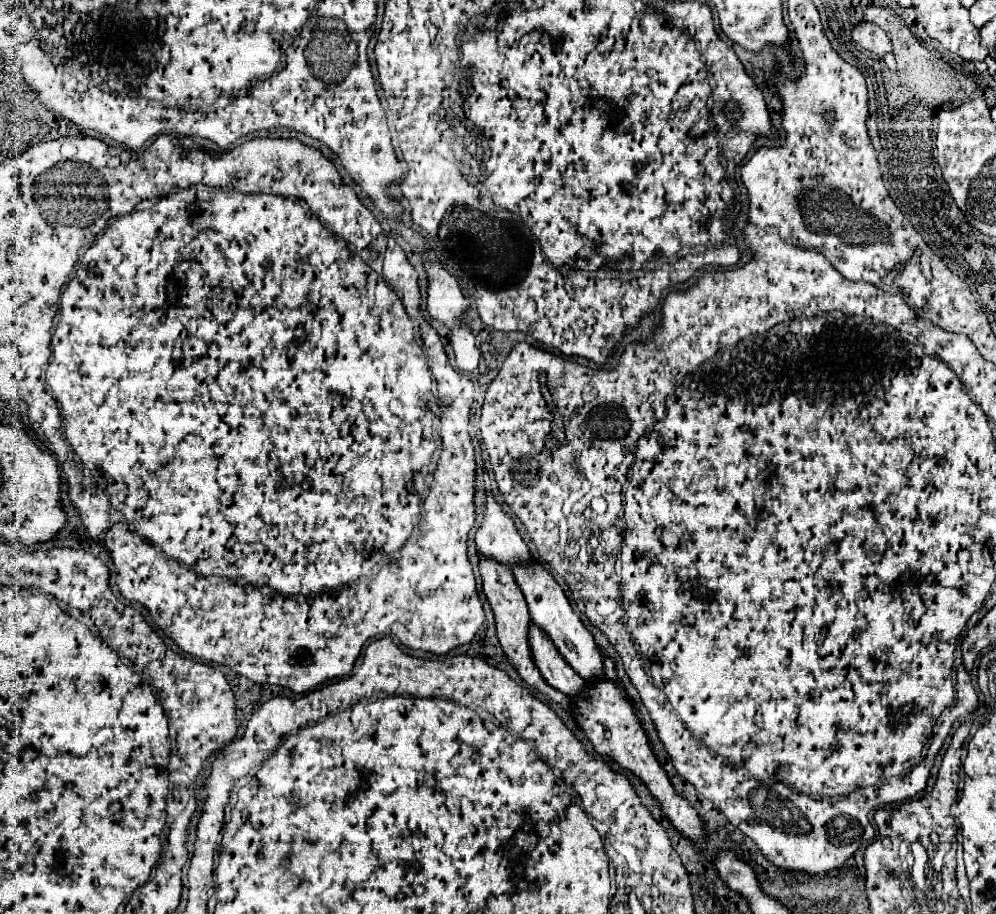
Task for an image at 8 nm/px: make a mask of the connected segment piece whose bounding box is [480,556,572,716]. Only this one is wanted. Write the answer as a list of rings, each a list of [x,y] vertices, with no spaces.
[[[480,556],[480,572],[482,572],[482,580],[484,580],[484,594],[492,606],[494,618],[496,618],[496,630],[498,630],[498,640],[500,646],[504,650],[504,654],[508,656],[508,662],[516,668],[516,672],[520,674],[520,678],[534,690],[546,694],[552,702],[556,702],[558,706],[562,706],[570,716],[572,716],[572,702],[566,694],[550,688],[550,684],[546,684],[546,680],[540,676],[534,660],[532,660],[532,650],[530,650],[530,642],[528,642],[528,632],[530,632],[530,614],[528,614],[528,606],[526,600],[512,576],[512,572],[508,568],[502,568],[500,564],[494,564],[494,560],[486,560],[484,556]]]

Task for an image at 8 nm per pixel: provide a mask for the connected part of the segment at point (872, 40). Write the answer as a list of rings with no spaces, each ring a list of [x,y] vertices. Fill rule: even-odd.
[[[860,22],[858,26],[854,26],[852,38],[856,44],[878,54],[880,58],[892,50],[892,44],[890,44],[890,38],[886,36],[886,32],[872,22]]]

